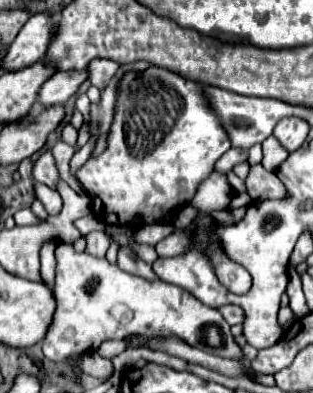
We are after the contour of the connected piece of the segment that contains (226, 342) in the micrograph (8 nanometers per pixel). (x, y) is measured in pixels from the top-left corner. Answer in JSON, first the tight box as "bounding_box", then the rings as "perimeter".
{"bounding_box":[42,243,244,361],"perimeter":[[[60,243],[56,247],[56,311],[54,319],[50,323],[50,331],[46,333],[42,341],[42,351],[44,357],[50,361],[62,361],[74,353],[84,353],[84,351],[96,351],[98,345],[106,339],[126,339],[130,335],[176,335],[184,339],[186,343],[210,351],[212,355],[218,357],[228,357],[228,359],[244,359],[242,347],[236,343],[234,335],[230,333],[230,325],[224,321],[218,309],[206,307],[198,299],[194,299],[190,293],[184,289],[164,283],[164,281],[146,281],[136,275],[130,275],[122,271],[118,265],[110,265],[106,259],[92,257],[88,253],[76,253],[70,243]]]}

